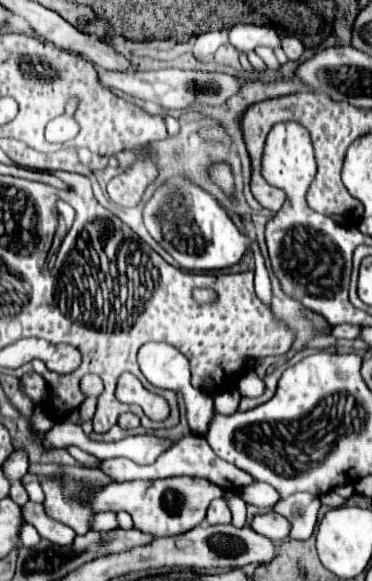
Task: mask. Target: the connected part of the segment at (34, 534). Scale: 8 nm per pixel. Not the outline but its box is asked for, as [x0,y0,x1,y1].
[20,523,40,547]

